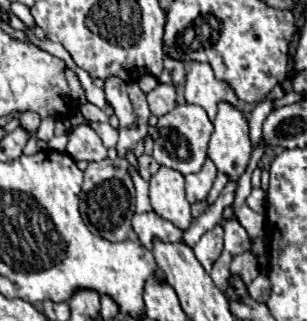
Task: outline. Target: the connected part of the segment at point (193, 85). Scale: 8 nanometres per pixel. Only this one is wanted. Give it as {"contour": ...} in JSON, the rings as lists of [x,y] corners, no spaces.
{"contour":[[[188,62],[186,66],[188,66],[188,78],[186,78],[184,90],[186,90],[188,104],[202,106],[210,120],[214,120],[216,116],[218,102],[228,102],[238,106],[238,98],[234,90],[226,82],[216,80],[210,64]]]}

